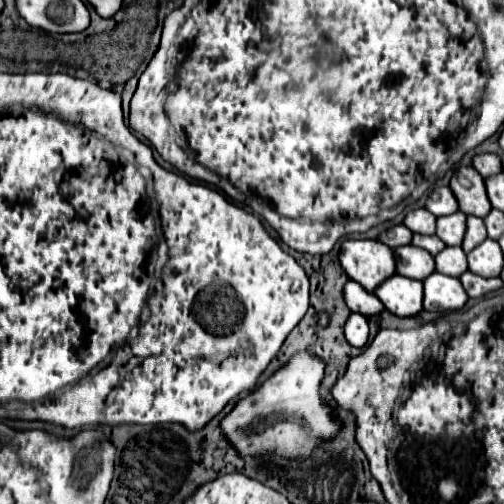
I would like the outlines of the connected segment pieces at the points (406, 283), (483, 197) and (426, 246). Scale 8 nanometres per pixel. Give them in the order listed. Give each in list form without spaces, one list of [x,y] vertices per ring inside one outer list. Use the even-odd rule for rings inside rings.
[[[391,276],[377,290],[375,296],[395,316],[417,316],[423,310],[423,282],[405,276]]]
[[[459,168],[457,174],[451,180],[451,188],[455,198],[459,200],[459,210],[467,216],[487,216],[487,212],[491,212],[491,202],[487,200],[487,192],[483,188],[483,178],[481,174],[473,168]],[[461,176],[467,178],[467,184],[461,184]]]
[[[415,234],[413,236],[413,244],[419,246],[419,248],[423,248],[423,250],[427,250],[433,256],[445,248],[443,240],[439,240],[437,236],[419,236],[419,234]]]

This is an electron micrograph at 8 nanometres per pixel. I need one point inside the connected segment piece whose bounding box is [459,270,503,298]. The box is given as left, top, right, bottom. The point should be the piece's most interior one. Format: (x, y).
(477, 287)

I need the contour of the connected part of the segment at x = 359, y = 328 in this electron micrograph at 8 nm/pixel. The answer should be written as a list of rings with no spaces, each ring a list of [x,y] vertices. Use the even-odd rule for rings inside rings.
[[[351,314],[349,316],[349,320],[345,324],[345,338],[355,348],[363,348],[367,344],[369,326],[367,326],[367,318],[363,314]]]

